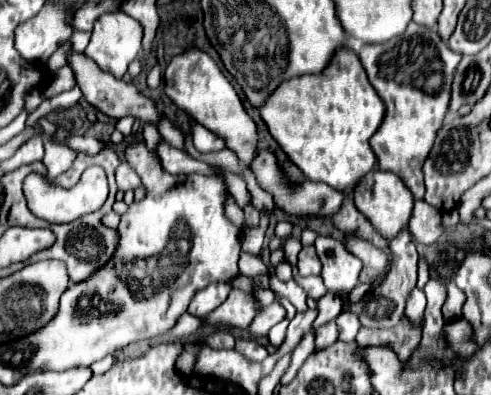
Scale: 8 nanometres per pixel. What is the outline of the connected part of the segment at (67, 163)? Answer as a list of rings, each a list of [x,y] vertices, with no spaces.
[[[46,142],[44,148],[46,148],[46,154],[44,154],[42,162],[46,164],[48,174],[52,174],[52,176],[58,176],[58,174],[66,172],[72,166],[74,158],[76,158],[76,152],[68,150],[64,146],[56,146],[52,142]]]

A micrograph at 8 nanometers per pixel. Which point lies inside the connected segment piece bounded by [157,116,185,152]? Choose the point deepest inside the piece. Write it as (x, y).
(173, 136)

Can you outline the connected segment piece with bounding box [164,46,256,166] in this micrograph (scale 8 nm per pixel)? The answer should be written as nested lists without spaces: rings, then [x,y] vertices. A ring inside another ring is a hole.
[[[190,46],[182,54],[174,56],[164,72],[164,84],[168,98],[182,110],[186,110],[196,122],[212,130],[214,134],[226,140],[226,146],[232,148],[238,158],[248,166],[256,156],[256,124],[246,114],[234,86],[226,80],[218,64],[196,46]],[[200,68],[200,72],[198,72]],[[204,74],[204,76],[202,76]]]

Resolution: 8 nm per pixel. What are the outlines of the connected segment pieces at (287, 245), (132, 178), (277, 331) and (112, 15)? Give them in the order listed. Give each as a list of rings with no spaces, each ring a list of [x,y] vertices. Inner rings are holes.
[[[288,236],[288,238],[284,240],[284,244],[282,244],[282,250],[284,250],[286,262],[288,262],[290,266],[296,266],[296,258],[298,258],[298,252],[300,252],[300,248],[302,248],[302,244],[300,244],[300,240],[298,240],[298,238],[294,238],[294,236]]]
[[[122,164],[118,170],[116,170],[116,182],[118,182],[118,188],[122,192],[126,190],[136,190],[140,186],[140,176],[136,176],[136,172],[130,170],[130,164]]]
[[[282,320],[280,324],[276,324],[276,326],[268,332],[268,342],[270,342],[272,350],[280,348],[280,344],[284,342],[284,338],[286,338],[286,328],[288,328],[288,320]]]
[[[122,10],[106,12],[96,20],[92,36],[90,36],[90,44],[86,46],[84,54],[92,58],[100,70],[110,72],[114,78],[122,78],[128,70],[128,64],[138,58],[140,42],[142,42],[142,24],[136,18],[128,16]]]

